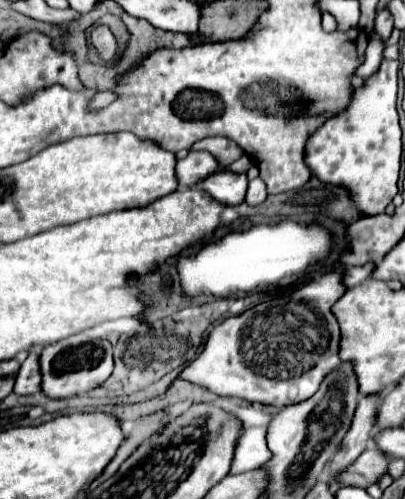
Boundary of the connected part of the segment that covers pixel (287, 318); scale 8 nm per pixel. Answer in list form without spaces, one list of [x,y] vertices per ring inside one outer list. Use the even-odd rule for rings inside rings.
[[[341,271],[325,273],[323,277],[309,281],[305,287],[297,289],[287,297],[259,303],[237,317],[225,319],[209,333],[203,353],[181,373],[181,377],[211,389],[217,395],[241,397],[247,401],[259,401],[275,407],[307,401],[317,393],[317,389],[321,387],[321,381],[331,371],[335,371],[341,363],[337,357],[339,325],[335,321],[335,315],[331,313],[331,305],[345,293],[345,285],[341,281],[343,281]]]

